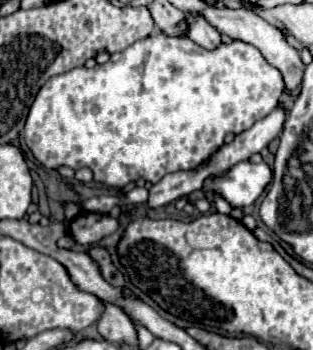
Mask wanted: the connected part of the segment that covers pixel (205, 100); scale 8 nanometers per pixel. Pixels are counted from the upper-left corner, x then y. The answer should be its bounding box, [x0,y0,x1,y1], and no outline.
[23,32,285,188]

